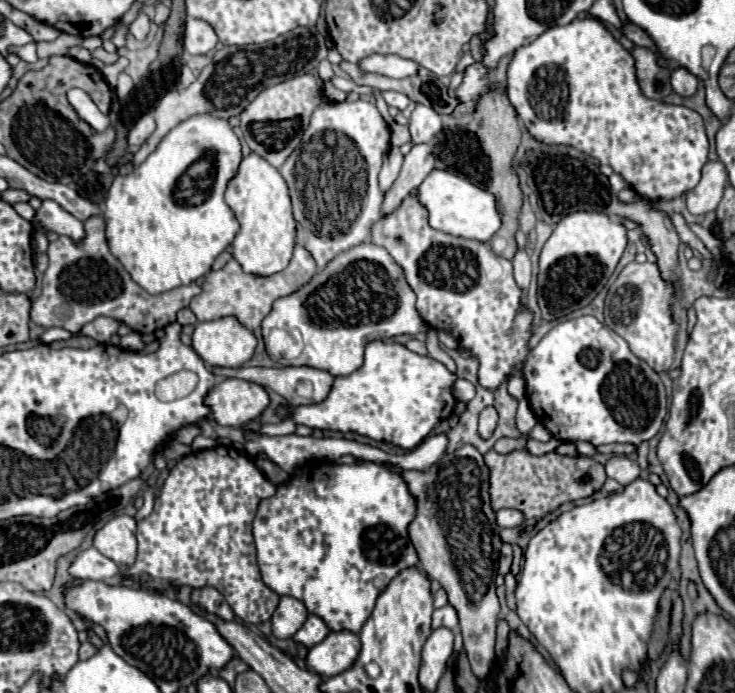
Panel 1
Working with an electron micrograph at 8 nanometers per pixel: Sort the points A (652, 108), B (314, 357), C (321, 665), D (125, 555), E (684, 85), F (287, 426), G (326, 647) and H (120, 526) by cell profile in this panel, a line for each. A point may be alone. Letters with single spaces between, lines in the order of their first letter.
A
B
C G
D H
E
F

